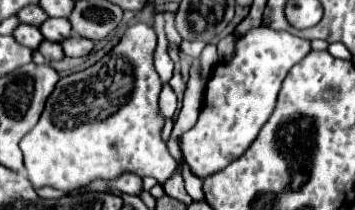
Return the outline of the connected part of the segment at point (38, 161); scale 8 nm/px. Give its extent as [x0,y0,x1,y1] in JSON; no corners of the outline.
[20,24,176,194]

